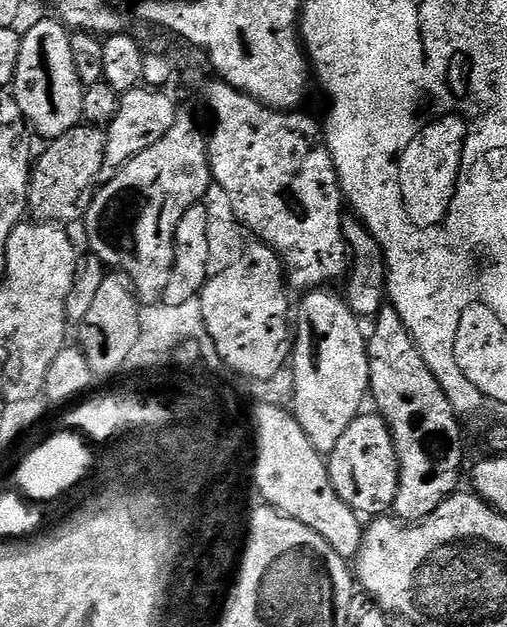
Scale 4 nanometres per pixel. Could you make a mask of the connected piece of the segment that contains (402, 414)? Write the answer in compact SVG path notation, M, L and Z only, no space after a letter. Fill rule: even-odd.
M385 303L382 308L378 311L377 315L374 316L373 331L368 334L367 341L367 356L369 357L369 369L370 369L370 398L376 407L376 412L382 416L386 421L387 427L390 429L391 439L394 441L394 449L398 455L398 465L399 465L399 477L398 477L398 487L397 493L394 497L394 505L392 507L392 512L394 516L405 523L416 523L422 520L425 516L431 515L440 504L448 497L456 492L456 487L459 481L459 471L463 465L463 437L461 435L461 425L459 422L460 418L451 403L451 399L447 395L446 388L443 388L437 381L435 374L429 369L421 357L420 351L417 349L411 335L408 333L407 326L401 321L400 314L397 313L394 306L390 303Z

